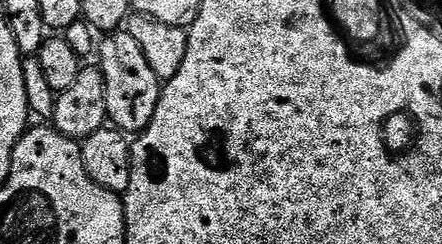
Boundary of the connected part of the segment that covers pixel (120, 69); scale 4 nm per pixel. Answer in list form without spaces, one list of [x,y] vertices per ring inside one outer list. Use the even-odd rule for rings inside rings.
[[[117,30],[103,35],[101,39],[98,56],[102,59],[100,67],[104,78],[109,123],[123,134],[140,133],[148,127],[156,114],[162,84],[156,78],[156,70],[148,66],[148,58],[144,58],[144,53],[130,32]]]

